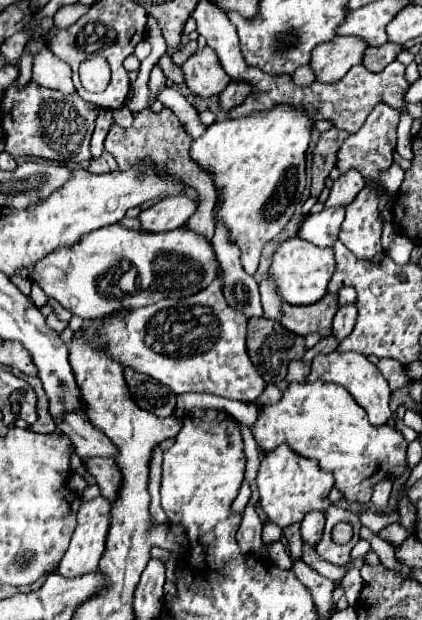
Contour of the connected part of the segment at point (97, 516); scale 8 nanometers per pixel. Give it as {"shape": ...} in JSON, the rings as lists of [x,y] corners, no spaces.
{"shape":[[[96,497],[84,503],[76,515],[76,529],[58,565],[58,575],[76,577],[98,569],[110,527],[110,501]]]}

